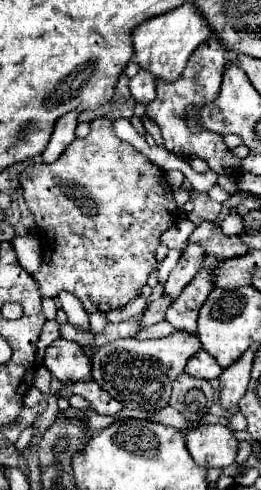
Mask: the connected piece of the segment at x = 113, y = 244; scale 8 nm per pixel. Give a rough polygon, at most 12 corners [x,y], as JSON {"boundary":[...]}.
{"boundary":[[106,117],[18,177],[40,297],[120,309],[176,223]]}

